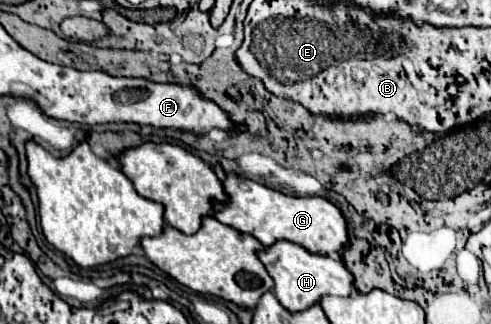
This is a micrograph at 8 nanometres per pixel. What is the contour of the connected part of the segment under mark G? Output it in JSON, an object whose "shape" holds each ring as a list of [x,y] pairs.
{"shape":[[[227,174],[223,188],[229,196],[229,204],[217,204],[215,218],[221,224],[227,224],[243,234],[255,236],[263,246],[273,246],[279,240],[289,240],[303,246],[311,254],[323,256],[341,254],[349,246],[347,220],[337,206],[321,196],[289,196],[237,174]]]}

